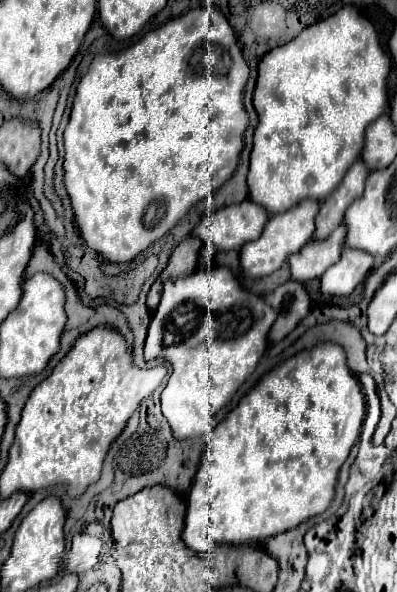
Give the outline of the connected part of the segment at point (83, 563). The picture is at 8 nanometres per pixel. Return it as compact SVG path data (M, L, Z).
M77 533L73 537L71 549L65 555L67 569L75 575L89 571L99 561L101 547L103 547L103 541L99 537L93 537L87 533Z

